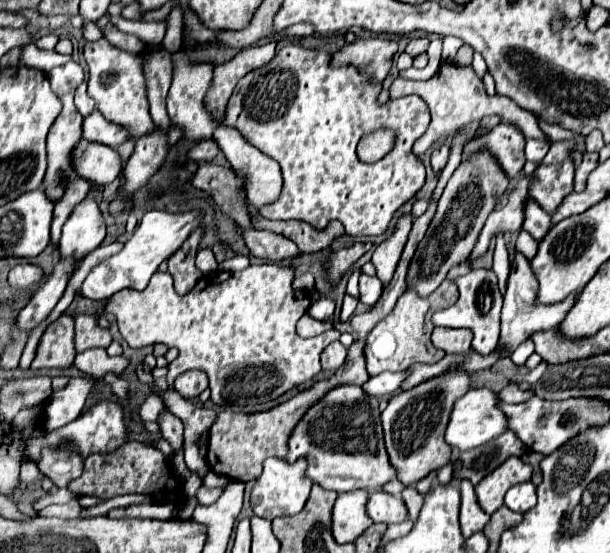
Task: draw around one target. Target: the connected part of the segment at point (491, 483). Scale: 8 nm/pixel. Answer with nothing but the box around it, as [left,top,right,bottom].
[476,458,532,514]

